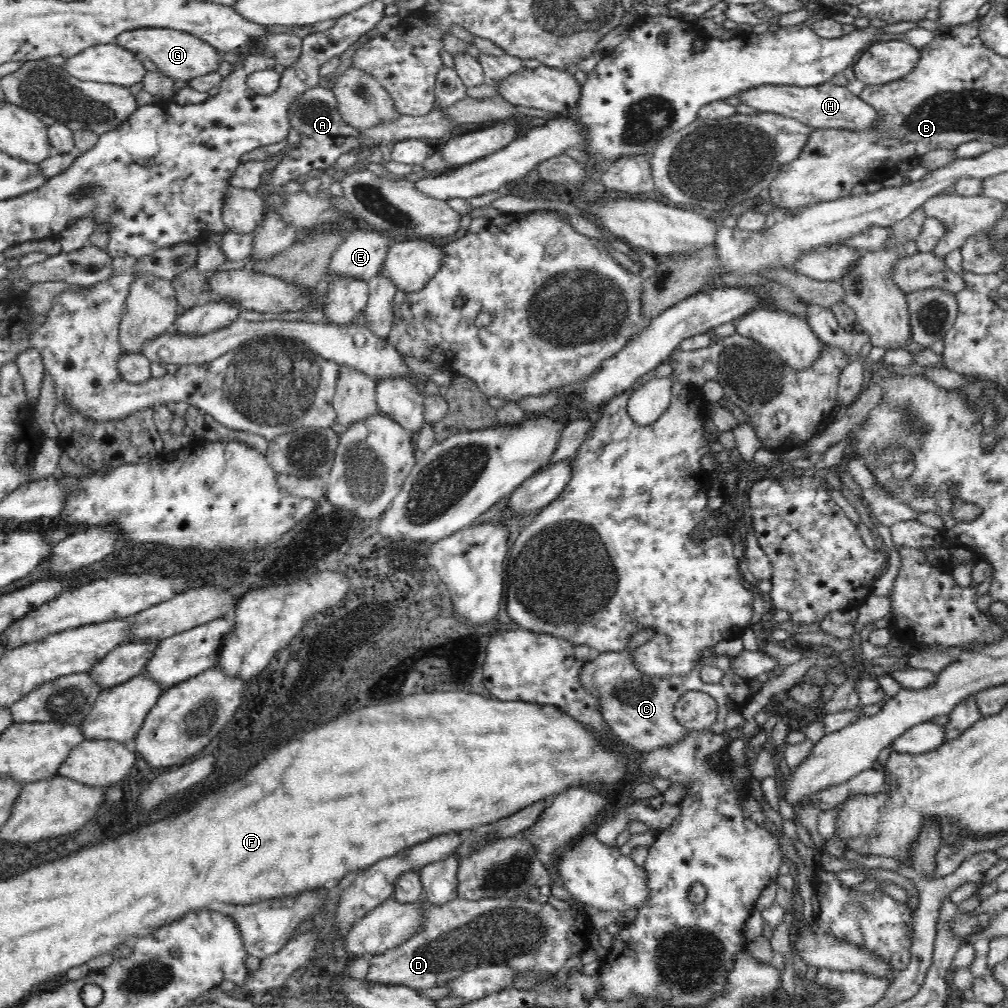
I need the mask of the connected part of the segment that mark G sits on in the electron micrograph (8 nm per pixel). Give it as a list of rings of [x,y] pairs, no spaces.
[[[140,28],[124,32],[116,36],[115,44],[125,50],[148,56],[162,73],[171,79],[190,81],[193,78],[218,70],[222,60],[222,52],[214,49],[188,32],[176,31],[170,28]]]

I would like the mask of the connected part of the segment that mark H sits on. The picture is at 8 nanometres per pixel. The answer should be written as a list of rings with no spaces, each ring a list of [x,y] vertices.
[[[830,82],[818,86],[800,88],[790,85],[762,85],[738,93],[742,104],[759,112],[770,112],[802,122],[811,128],[835,128],[849,131],[861,131],[878,121],[878,113],[865,101],[854,96],[845,86]]]

